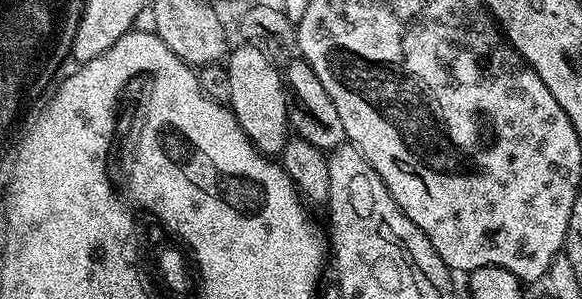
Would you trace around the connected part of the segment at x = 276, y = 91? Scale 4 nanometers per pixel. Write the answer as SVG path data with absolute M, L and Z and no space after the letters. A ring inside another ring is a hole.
M243 42L241 46L235 51L233 48L224 63L228 73L228 90L232 92L228 106L234 112L238 127L250 138L250 143L257 151L267 157L281 156L290 121L283 72L251 43Z

